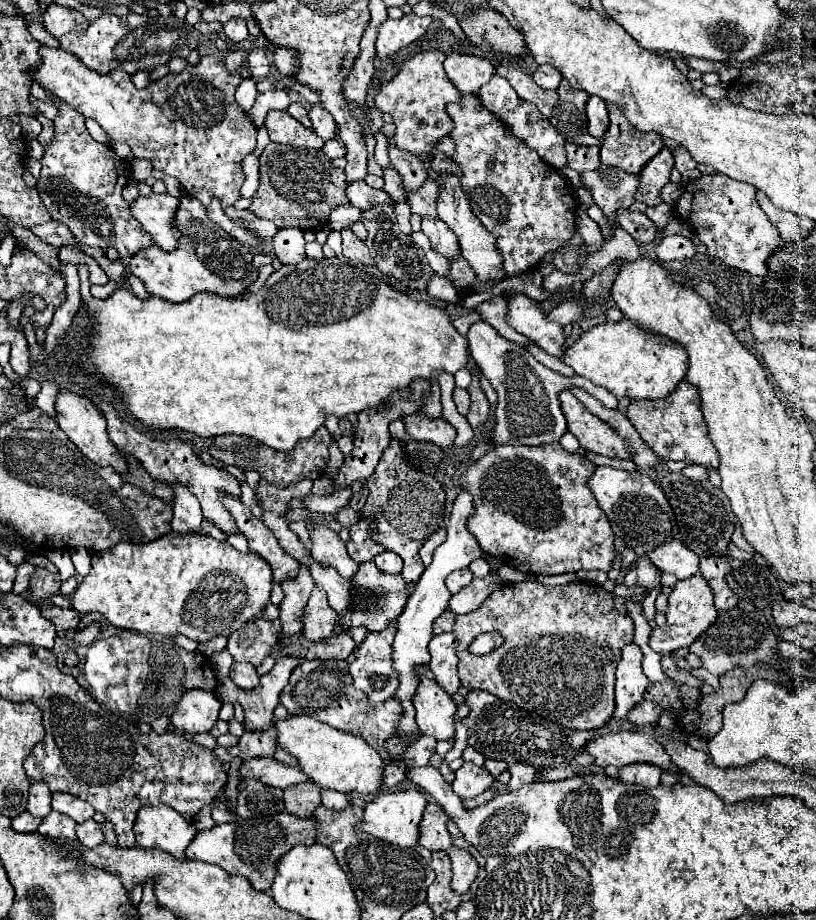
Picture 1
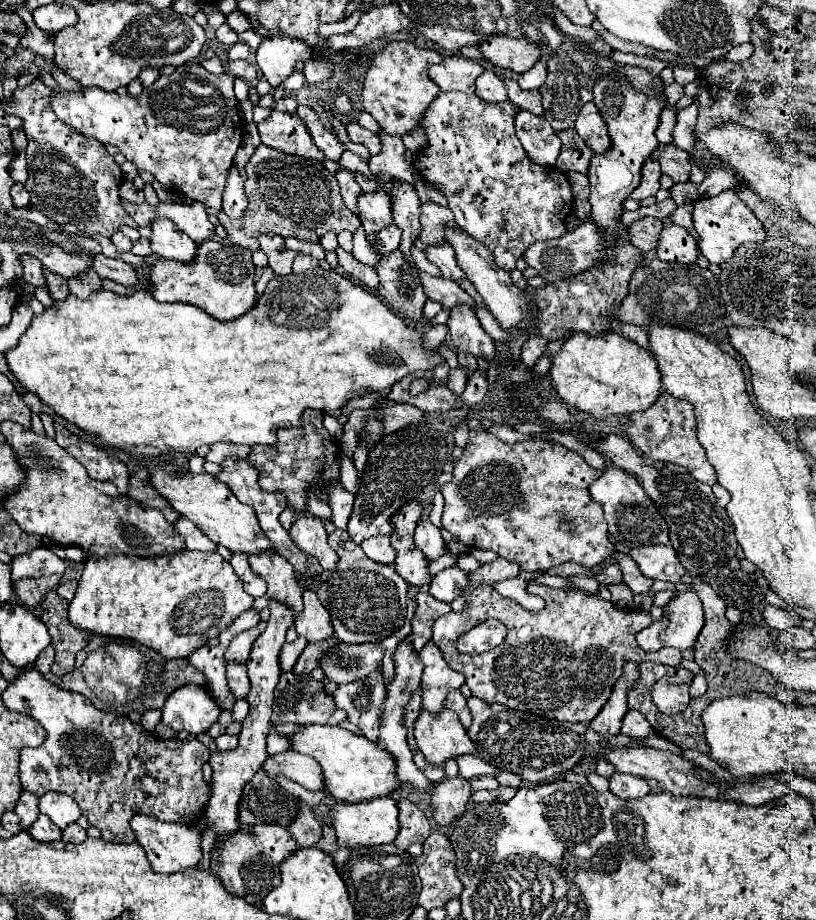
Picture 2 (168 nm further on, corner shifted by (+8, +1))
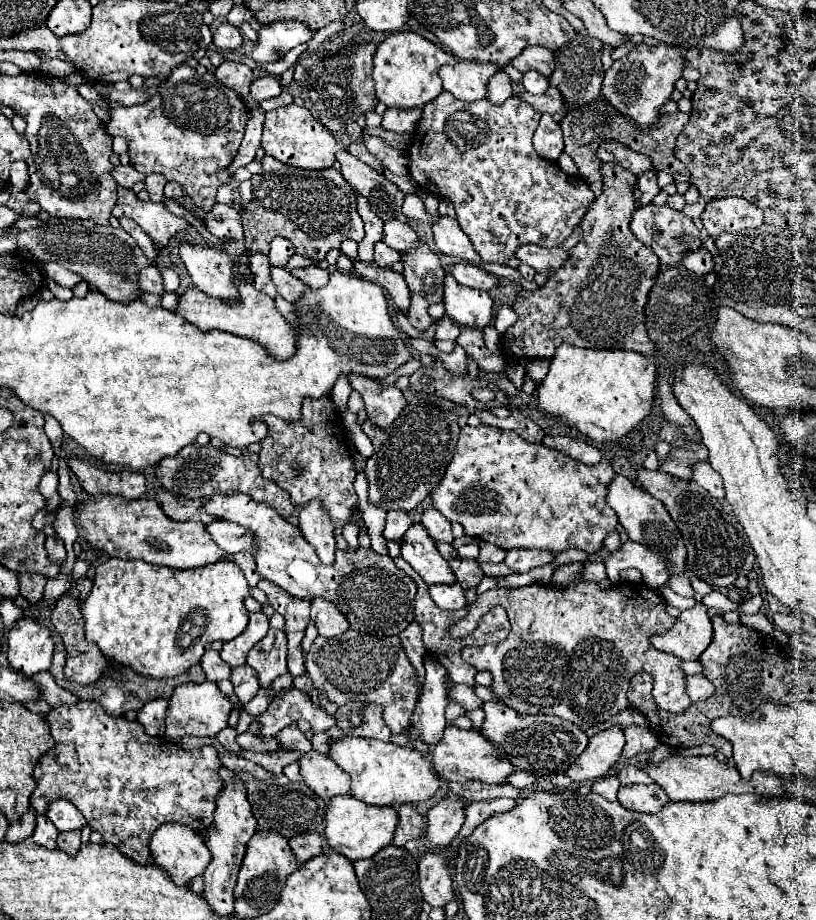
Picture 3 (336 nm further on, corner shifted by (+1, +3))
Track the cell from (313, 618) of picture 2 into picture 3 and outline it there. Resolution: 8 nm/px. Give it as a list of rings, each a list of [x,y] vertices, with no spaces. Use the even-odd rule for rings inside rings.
[[[315,598],[311,600],[311,620],[315,622],[317,630],[325,638],[333,638],[349,630],[347,618],[333,606],[333,602],[325,598]]]

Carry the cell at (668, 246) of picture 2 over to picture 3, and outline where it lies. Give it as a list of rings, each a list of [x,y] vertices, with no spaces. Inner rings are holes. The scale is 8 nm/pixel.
[[[701,248],[697,252],[691,252],[691,254],[685,254],[683,258],[683,266],[695,274],[707,274],[713,270],[713,258],[709,254],[707,248]]]

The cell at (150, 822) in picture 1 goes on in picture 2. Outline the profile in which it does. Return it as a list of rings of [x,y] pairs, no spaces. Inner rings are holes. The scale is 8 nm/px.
[[[136,814],[132,818],[132,830],[136,834],[136,842],[146,850],[146,856],[152,864],[152,868],[160,874],[174,874],[186,868],[194,868],[202,860],[202,848],[200,848],[200,832],[194,828],[188,828],[184,824],[172,824],[172,822],[160,822],[154,816]]]

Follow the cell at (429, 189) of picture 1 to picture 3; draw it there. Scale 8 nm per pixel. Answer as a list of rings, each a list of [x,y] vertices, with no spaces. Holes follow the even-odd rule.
[[[441,216],[439,222],[433,224],[433,238],[439,252],[447,256],[455,256],[469,264],[479,264],[481,258],[471,246],[469,236],[459,228],[459,222],[449,216]]]

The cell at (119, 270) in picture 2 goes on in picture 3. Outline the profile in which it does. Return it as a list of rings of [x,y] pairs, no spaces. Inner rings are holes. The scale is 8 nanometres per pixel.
[[[149,266],[141,272],[139,276],[139,286],[145,290],[145,292],[151,292],[151,294],[157,294],[157,296],[163,296],[165,294],[165,286],[163,286],[163,278],[161,278],[161,272],[157,270],[157,266]]]

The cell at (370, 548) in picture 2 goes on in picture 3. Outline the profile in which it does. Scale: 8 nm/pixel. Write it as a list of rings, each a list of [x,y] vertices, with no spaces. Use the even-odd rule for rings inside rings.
[[[389,510],[387,512],[387,522],[385,522],[385,530],[383,536],[387,540],[399,542],[399,538],[403,538],[403,534],[407,532],[407,528],[413,524],[409,514],[401,514],[399,510]]]

